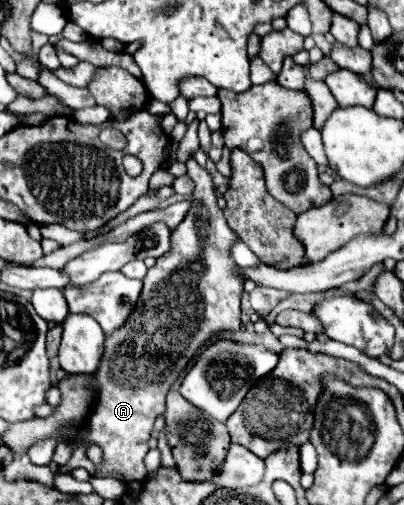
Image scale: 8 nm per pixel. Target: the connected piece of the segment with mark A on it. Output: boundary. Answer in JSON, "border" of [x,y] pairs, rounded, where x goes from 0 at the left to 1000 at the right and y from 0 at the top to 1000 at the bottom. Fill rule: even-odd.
{"border":[[[480,315],[460,323],[465,350],[485,362],[480,394],[455,438],[421,465],[421,497],[386,513],[386,525],[366,533],[356,549],[356,572],[347,596],[327,628],[317,628],[317,644],[307,651],[262,667],[257,707],[238,735],[248,754],[248,782],[223,834],[218,869],[252,885],[257,913],[228,917],[208,885],[193,881],[173,905],[173,913],[144,925],[144,937],[173,937],[188,925],[208,925],[228,945],[282,945],[297,952],[351,952],[361,945],[356,901],[366,897],[366,869],[381,846],[381,830],[411,814],[411,782],[426,758],[441,750],[450,731],[475,715],[485,695],[530,663],[550,655],[589,655],[594,651],[594,588],[604,576],[604,549],[594,545],[594,529],[579,521],[569,505],[569,489],[594,469],[564,450],[550,414],[535,402],[535,382],[525,366],[525,350],[505,331],[495,331]]]}

